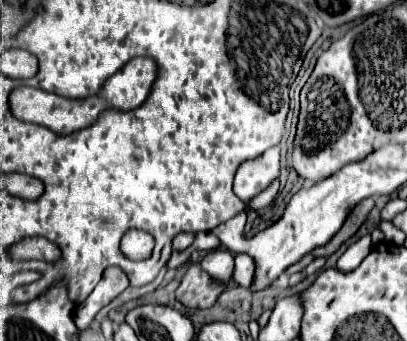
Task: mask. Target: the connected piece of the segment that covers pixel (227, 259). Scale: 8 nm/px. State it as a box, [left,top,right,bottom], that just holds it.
[200,248,234,282]

